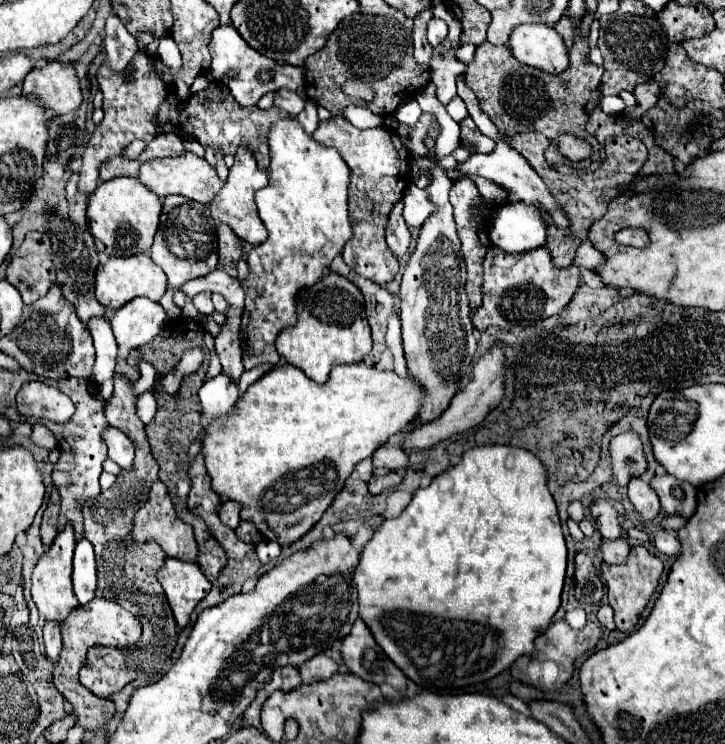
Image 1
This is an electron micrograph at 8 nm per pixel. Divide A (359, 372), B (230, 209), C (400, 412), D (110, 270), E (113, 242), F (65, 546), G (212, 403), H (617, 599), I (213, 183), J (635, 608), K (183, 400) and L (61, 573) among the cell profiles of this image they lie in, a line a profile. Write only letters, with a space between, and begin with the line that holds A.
A C
B
D
E
F L
G
H J
I
K

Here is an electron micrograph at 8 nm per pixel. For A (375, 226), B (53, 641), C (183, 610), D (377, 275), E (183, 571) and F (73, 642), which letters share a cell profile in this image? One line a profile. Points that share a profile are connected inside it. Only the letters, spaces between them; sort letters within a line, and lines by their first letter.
A D
B
C E
F

